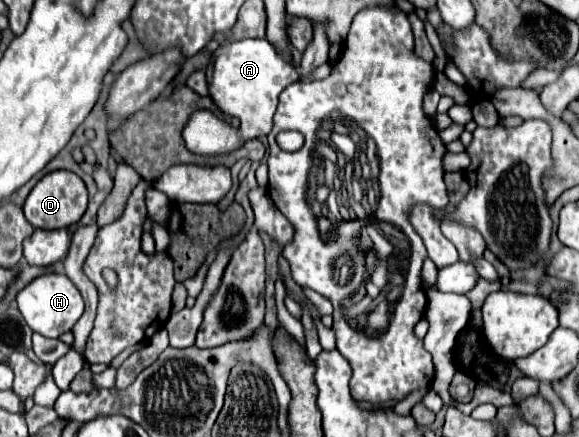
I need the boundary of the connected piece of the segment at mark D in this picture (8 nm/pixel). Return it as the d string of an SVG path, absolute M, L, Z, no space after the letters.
M56 170L46 174L30 192L30 196L24 202L24 214L26 220L34 228L42 230L56 230L56 228L68 228L70 224L76 224L82 214L88 208L88 190L80 176L76 176L70 170Z

